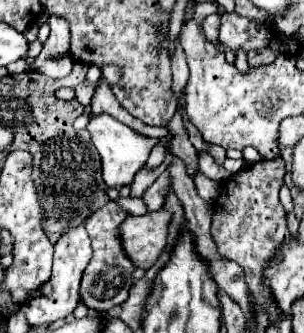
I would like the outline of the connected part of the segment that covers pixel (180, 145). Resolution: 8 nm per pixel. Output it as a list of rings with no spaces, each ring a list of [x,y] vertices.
[[[185,89],[184,95],[179,99],[179,103],[176,110],[176,115],[172,117],[170,121],[170,131],[174,131],[174,141],[170,143],[170,149],[174,155],[178,155],[184,163],[186,163],[186,171],[188,175],[192,177],[194,171],[198,171],[198,163],[196,163],[196,149],[192,147],[192,143],[188,141],[188,133],[184,129],[184,123],[182,123],[182,117],[180,117],[180,109],[185,106]]]

